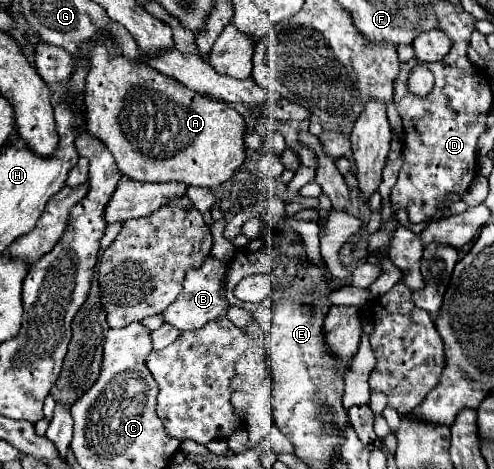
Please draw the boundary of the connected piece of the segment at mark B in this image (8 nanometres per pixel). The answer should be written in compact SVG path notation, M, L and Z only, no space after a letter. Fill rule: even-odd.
M208 256L206 262L204 262L204 266L200 270L190 270L186 274L182 292L162 312L164 322L170 324L170 326L174 326L174 328L178 328L178 330L194 330L194 328L202 328L210 320L226 316L228 302L224 298L224 276L226 276L226 264L218 262L214 256Z

